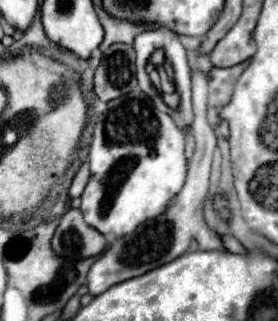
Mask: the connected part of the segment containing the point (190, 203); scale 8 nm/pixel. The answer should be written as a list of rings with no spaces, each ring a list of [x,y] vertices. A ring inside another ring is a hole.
[[[193,73],[193,109],[195,109],[195,125],[193,125],[195,153],[193,153],[183,189],[171,201],[171,205],[165,209],[165,213],[161,213],[159,217],[141,225],[133,237],[123,237],[123,239],[113,241],[105,249],[105,253],[93,263],[93,267],[87,275],[87,287],[93,297],[107,291],[111,285],[139,277],[151,269],[157,269],[157,267],[177,259],[179,255],[183,255],[189,249],[193,239],[197,239],[197,243],[203,251],[225,251],[221,237],[213,229],[209,229],[207,223],[203,221],[203,199],[209,191],[209,171],[211,171],[211,159],[213,159],[213,151],[217,145],[217,137],[205,117],[205,113],[207,113],[207,77],[201,73]]]

